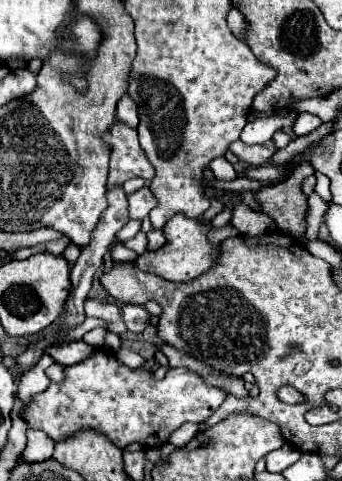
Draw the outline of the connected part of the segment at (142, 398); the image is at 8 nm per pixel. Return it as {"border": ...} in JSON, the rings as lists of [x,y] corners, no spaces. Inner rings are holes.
{"border":[[[95,351],[87,361],[67,367],[67,377],[63,383],[51,383],[43,393],[35,395],[25,409],[25,419],[31,423],[31,427],[43,429],[53,441],[59,441],[77,429],[91,427],[101,433],[105,433],[115,445],[125,447],[135,441],[139,441],[145,449],[149,447],[161,447],[171,431],[181,427],[187,421],[203,423],[213,411],[223,403],[225,393],[217,387],[207,387],[203,379],[195,373],[189,373],[187,369],[169,369],[167,375],[153,383],[151,371],[143,369],[125,369],[123,365],[117,365],[111,351]]]}

